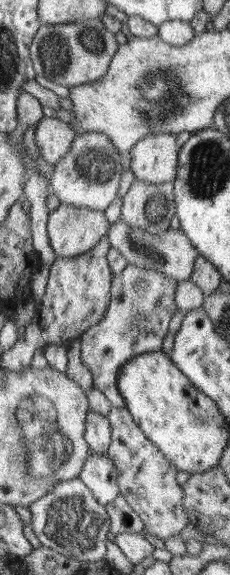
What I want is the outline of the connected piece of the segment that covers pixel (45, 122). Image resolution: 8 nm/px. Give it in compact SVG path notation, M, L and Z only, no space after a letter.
M42 117L35 128L34 145L38 148L40 159L54 166L68 152L76 133L67 122L55 117Z

